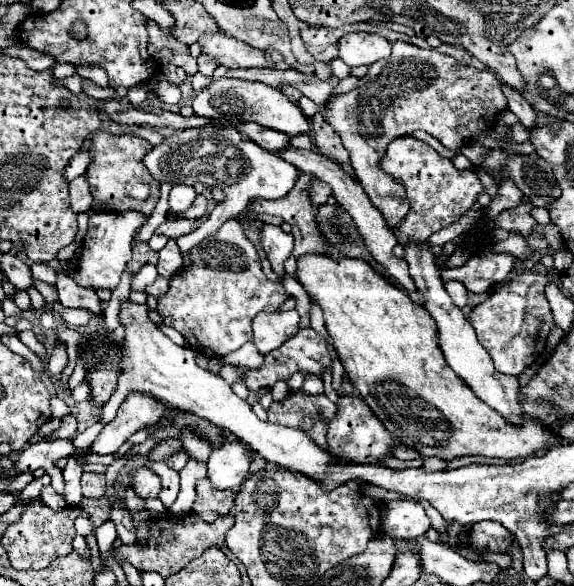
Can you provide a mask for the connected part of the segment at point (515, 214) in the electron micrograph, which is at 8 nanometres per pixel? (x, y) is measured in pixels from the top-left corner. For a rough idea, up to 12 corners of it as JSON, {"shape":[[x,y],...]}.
{"shape":[[523,205],[499,213],[497,227],[519,231],[527,237],[537,225],[531,217],[533,205]]}

